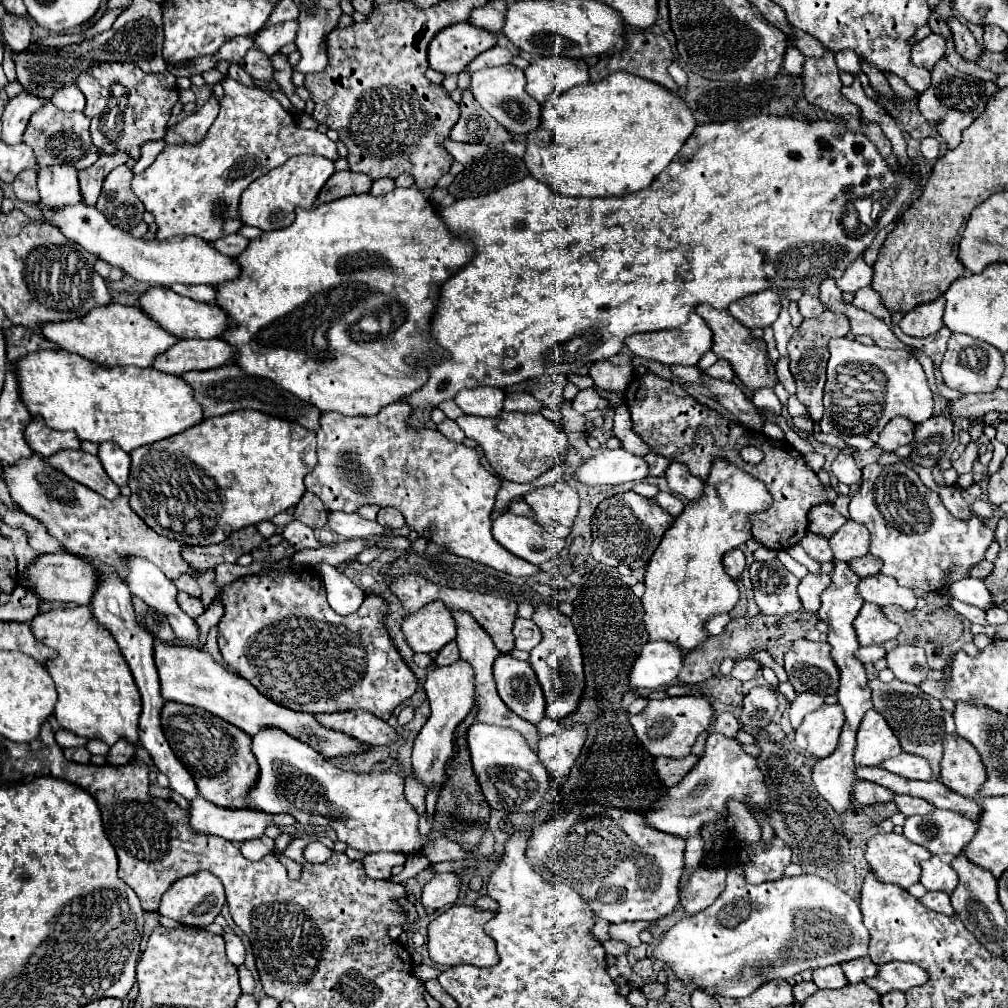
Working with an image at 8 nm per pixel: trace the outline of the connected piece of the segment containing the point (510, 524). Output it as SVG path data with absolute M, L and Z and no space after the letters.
M505 512L493 520L493 536L505 550L537 566L558 556L565 547L565 541L553 540L547 528L513 512Z

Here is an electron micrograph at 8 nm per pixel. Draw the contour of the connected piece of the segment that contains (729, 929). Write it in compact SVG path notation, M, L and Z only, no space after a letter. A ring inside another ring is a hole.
M727 862L725 870L727 886L719 898L707 910L675 924L655 948L655 956L665 970L675 972L683 982L693 982L699 990L711 996L721 994L745 998L769 980L785 980L801 974L803 970L815 970L869 956L867 948L871 934L863 926L859 904L835 884L819 876L805 874L753 886L745 880L741 862Z

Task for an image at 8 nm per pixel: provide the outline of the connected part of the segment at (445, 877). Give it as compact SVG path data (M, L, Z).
M435 874L421 892L421 906L429 912L437 912L455 902L459 894L459 878L455 874Z

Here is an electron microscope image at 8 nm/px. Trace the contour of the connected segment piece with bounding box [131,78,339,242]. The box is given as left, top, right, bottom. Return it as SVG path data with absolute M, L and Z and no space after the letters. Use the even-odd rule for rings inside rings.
M231 78L223 82L223 90L225 96L219 102L219 116L199 144L171 144L149 168L133 176L131 188L135 196L145 204L145 210L155 216L157 240L191 234L215 242L229 234L227 222L231 222L231 234L235 234L243 228L239 198L253 180L281 166L291 156L321 154L329 160L339 158L335 142L319 130L295 126L293 114L263 90L241 86ZM219 200L229 200L229 216L223 220L211 214L211 208Z

